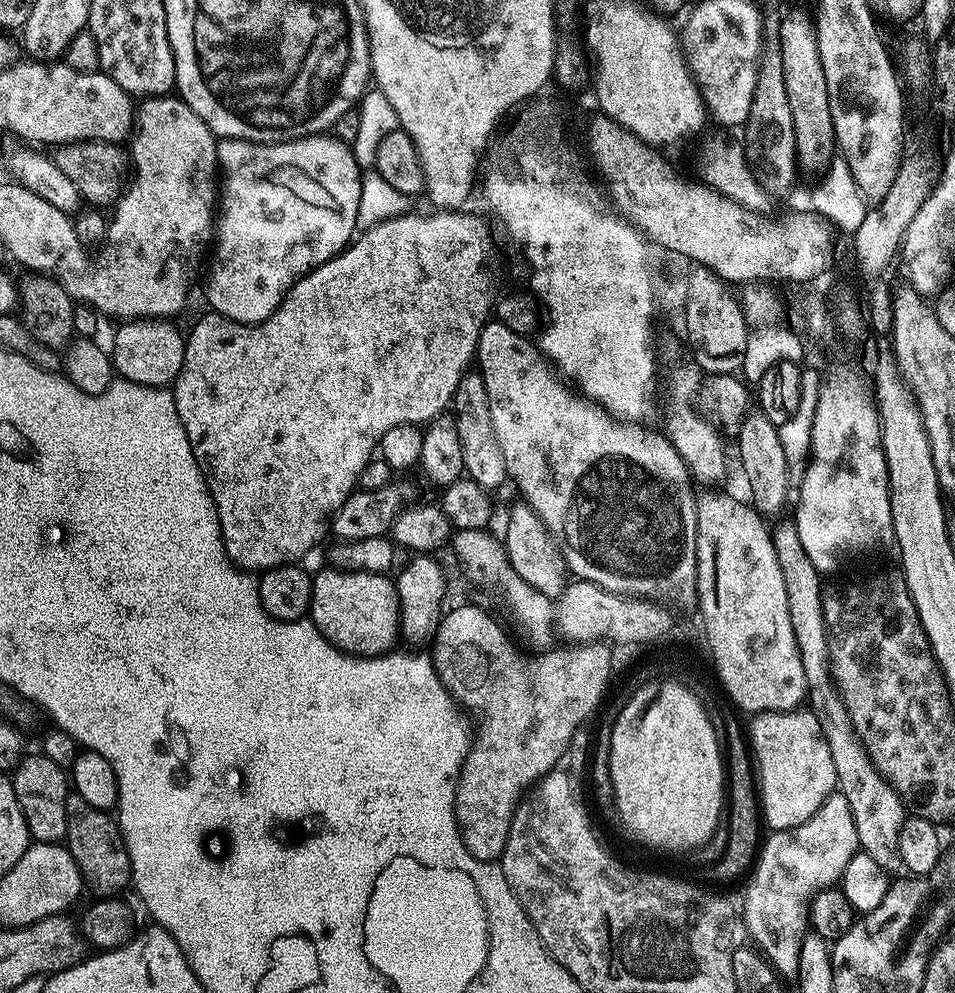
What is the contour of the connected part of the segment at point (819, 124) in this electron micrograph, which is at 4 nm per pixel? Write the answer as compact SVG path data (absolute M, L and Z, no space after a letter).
M785 11L781 18L781 52L782 65L785 71L786 94L789 95L790 113L793 119L794 142L796 143L796 167L801 173L815 178L827 175L833 160L837 159L838 149L834 122L830 118L830 98L826 94L826 70L822 70L822 62L816 45L816 32L813 25L800 12Z

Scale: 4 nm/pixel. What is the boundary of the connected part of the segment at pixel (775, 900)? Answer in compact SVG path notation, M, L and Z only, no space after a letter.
M835 791L814 810L806 822L781 832L773 831L772 837L763 841L760 855L747 877L748 889L744 892L742 919L746 932L760 939L764 954L781 977L795 977L800 971L800 951L810 928L810 905L824 888L833 887L843 877L850 858L854 858L860 847L858 830L854 826L854 814L850 814L850 802L846 802L840 791Z

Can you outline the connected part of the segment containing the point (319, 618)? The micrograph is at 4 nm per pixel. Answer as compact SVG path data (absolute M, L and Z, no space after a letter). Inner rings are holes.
M327 566L312 576L310 619L328 642L353 656L383 656L395 649L400 636L400 599L396 585L387 575L378 572L346 572Z

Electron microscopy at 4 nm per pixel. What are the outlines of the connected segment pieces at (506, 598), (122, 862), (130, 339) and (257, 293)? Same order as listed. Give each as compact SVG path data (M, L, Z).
M457 529L453 533L450 546L454 548L454 554L462 563L467 576L476 585L502 598L517 634L525 636L532 644L544 644L551 632L554 632L555 605L551 597L540 593L538 589L522 580L508 560L503 541L499 537L494 538L490 533L491 531L485 529L478 531Z
M72 794L68 797L66 804L68 815L68 835L66 847L68 853L74 858L74 862L80 867L80 875L83 883L88 884L100 898L116 898L120 892L126 889L132 882L132 867L130 866L130 854L124 845L124 836L120 832L119 823L112 820L107 811L102 808L90 806L78 795Z
M133 318L123 323L110 347L113 369L123 379L135 384L168 388L182 370L186 339L185 333L179 332L172 323L168 318Z
M317 134L314 136L301 136L290 140L281 140L270 144L257 144L255 140L226 140L221 139L216 146L216 159L218 172L222 183L218 188L218 215L214 220L214 252L216 248L216 261L208 272L208 308L220 316L230 318L239 324L261 324L284 300L288 291L296 285L301 276L312 272L322 266L327 260L339 256L354 239L357 231L358 198L360 197L360 178L362 169L357 164L351 147L345 141L337 139L332 134Z

